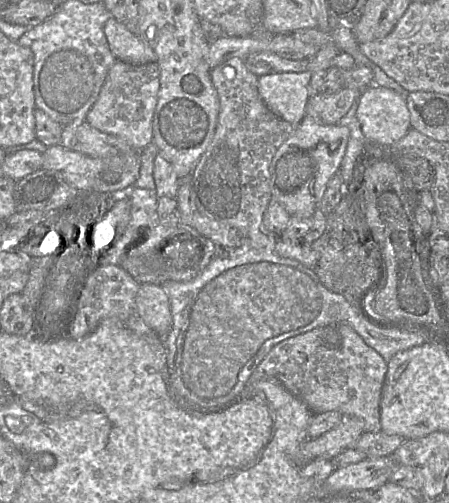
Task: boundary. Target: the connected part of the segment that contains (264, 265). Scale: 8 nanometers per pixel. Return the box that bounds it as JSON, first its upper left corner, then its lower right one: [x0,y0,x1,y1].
[161,248,428,411]

